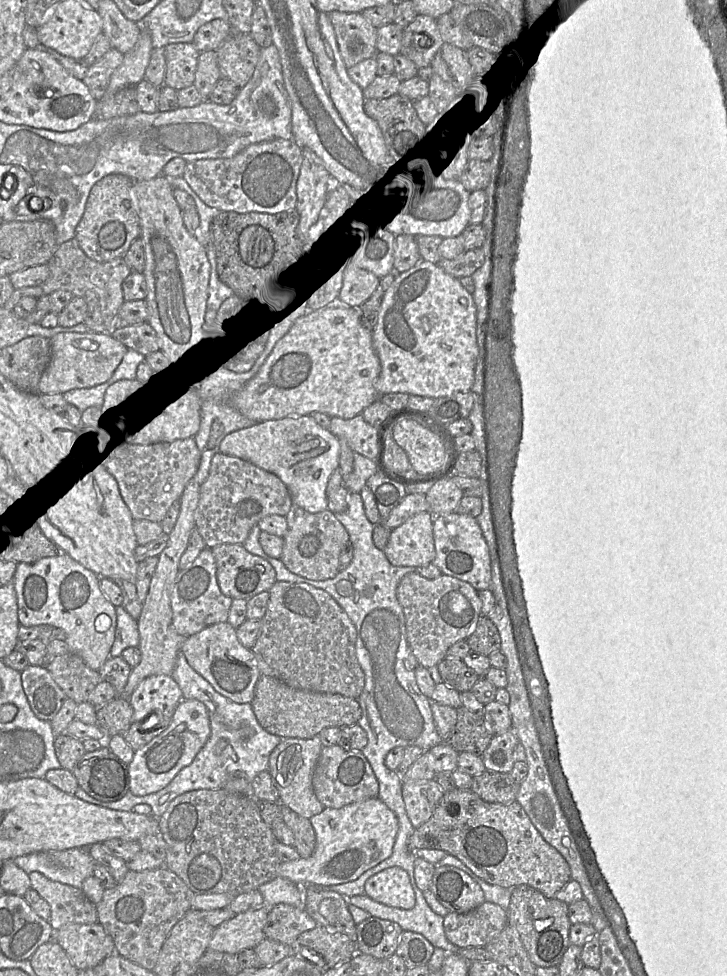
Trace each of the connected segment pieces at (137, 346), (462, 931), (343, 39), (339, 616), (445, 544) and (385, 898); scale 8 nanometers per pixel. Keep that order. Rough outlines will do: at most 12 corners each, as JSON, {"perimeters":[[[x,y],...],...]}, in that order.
{"perimeters":[[[147,322],[114,329],[111,336],[143,356],[159,350]],[[487,901],[444,917],[459,948],[485,947],[507,925],[507,910]],[[362,13],[328,17],[347,69],[377,54]],[[276,581],[251,649],[294,689],[358,699],[356,628],[324,590]],[[433,517],[442,574],[490,590],[491,560],[475,518]],[[386,868],[365,882],[365,894],[387,906],[412,909],[408,873]]]}

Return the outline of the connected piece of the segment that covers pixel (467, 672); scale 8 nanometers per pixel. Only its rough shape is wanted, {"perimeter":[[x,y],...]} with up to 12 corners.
{"perimeter":[[445,657],[437,665],[442,682],[459,693],[480,677],[462,659]]}

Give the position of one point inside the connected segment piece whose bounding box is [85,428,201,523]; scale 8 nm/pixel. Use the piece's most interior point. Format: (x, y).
(150, 478)

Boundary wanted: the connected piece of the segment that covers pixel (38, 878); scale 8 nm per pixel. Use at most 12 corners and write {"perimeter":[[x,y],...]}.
{"perimeter":[[29,874],[31,889],[51,908],[54,931],[98,922],[96,905],[81,888]]}

